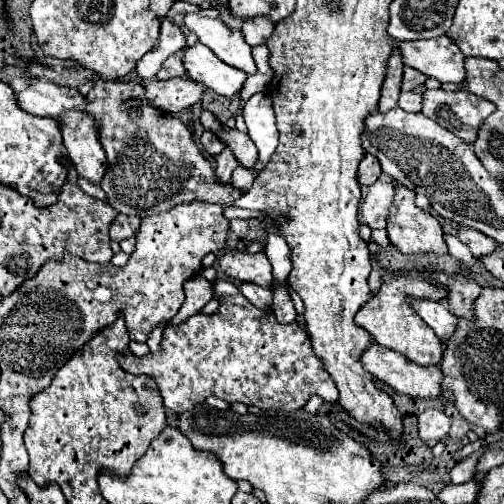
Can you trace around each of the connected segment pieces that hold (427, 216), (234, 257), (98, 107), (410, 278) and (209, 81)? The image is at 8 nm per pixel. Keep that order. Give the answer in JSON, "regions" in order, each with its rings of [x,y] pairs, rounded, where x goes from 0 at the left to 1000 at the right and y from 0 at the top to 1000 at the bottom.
{"regions":[[[[786,361],[786,389],[782,389],[782,401],[774,413],[774,433],[770,433],[766,456],[770,456],[774,480],[798,504],[865,504],[865,508],[889,504],[889,488],[881,480],[881,460],[877,460],[873,440],[853,421],[833,417],[821,405],[821,381],[790,361]]],[[[448,500],[433,516],[433,524],[452,552],[476,556],[476,560],[500,560],[500,563],[512,563],[512,567],[544,579],[540,528],[524,500],[512,500],[512,504]]],[[[190,159],[183,179],[171,187],[175,194],[175,226],[187,234],[194,254],[198,286],[214,313],[214,337],[202,357],[202,377],[214,389],[214,405],[226,409],[242,425],[262,429],[306,429],[329,421],[361,401],[405,397],[440,409],[464,409],[464,397],[480,393],[480,377],[464,373],[464,365],[433,365],[425,357],[425,333],[409,317],[409,310],[389,290],[373,250],[337,222],[298,210],[290,194],[290,179],[270,159]]],[[[817,540],[817,544],[798,544],[786,552],[770,552],[754,579],[746,587],[734,591],[730,603],[722,603],[714,611],[714,619],[706,623],[706,643],[726,651],[742,679],[750,679],[754,687],[766,687],[774,694],[794,698],[798,706],[810,706],[813,718],[833,722],[833,726],[861,726],[877,718],[877,694],[881,683],[869,675],[869,667],[861,667],[861,659],[853,659],[853,651],[845,647],[845,639],[806,603],[806,587],[810,583],[825,583],[825,587],[849,587],[849,583],[877,583],[877,591],[889,587],[889,575],[873,571],[861,556],[841,556],[849,552],[837,540]]],[[[401,83],[373,91],[361,107],[361,119],[377,159],[397,163],[448,194],[472,194],[492,155],[488,143],[440,127],[440,119],[433,119],[433,111]]]]}

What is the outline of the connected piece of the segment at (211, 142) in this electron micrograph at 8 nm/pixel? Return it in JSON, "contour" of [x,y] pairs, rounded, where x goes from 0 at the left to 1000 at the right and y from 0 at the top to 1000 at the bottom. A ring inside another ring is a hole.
{"contour":[[[405,262],[401,274],[397,274],[397,282],[401,282],[405,298],[409,298],[413,306],[421,306],[421,310],[437,306],[440,294],[444,294],[444,290],[440,290],[440,278],[433,278],[433,270],[425,270],[425,262]]]}

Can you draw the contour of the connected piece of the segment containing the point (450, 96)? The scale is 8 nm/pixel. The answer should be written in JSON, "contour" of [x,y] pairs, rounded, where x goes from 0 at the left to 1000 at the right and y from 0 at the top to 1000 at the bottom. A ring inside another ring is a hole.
{"contour":[[[925,175],[889,183],[889,179],[845,179],[837,222],[865,238],[873,250],[905,266],[917,282],[940,286],[956,242],[984,218],[984,206],[940,190]]]}

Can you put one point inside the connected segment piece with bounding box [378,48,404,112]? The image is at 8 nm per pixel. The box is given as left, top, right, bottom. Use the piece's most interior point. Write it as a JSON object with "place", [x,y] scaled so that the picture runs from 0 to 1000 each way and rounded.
{"place":[780,167]}

